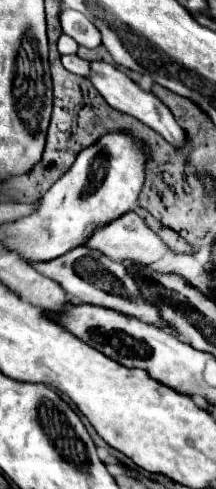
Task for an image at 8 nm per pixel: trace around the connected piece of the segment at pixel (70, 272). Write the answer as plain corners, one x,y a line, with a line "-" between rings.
80,246
52,262
36,262
34,268
40,274
56,280
70,296
78,298
82,304
104,306
108,310
128,314
128,318
140,318
142,322
148,322
152,326
174,330
172,326
168,326
168,322
160,322
160,314
156,314
156,308
152,308
152,306
148,308
148,302
144,302
144,298
140,298
140,286
136,284
132,274
128,274
126,266
122,262
110,260
108,256
100,254
98,250

